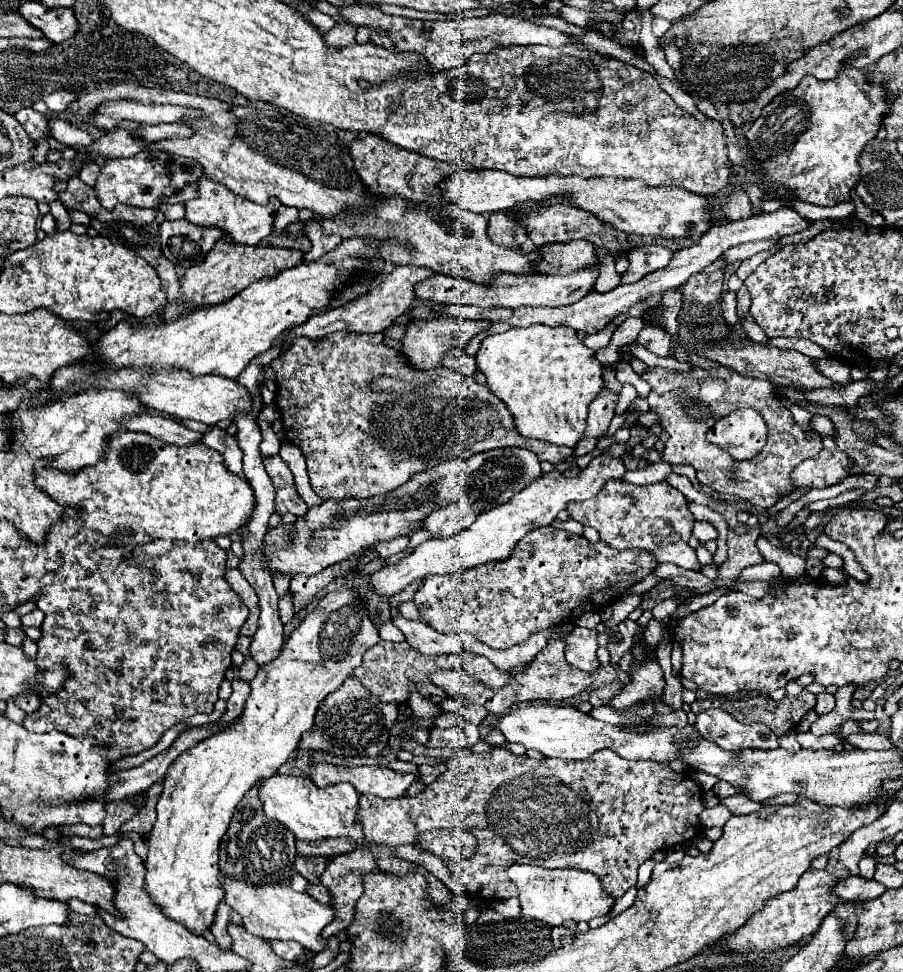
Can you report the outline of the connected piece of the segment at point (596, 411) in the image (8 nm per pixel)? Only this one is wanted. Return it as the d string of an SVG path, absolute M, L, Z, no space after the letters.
M603 389L599 397L589 407L589 419L587 419L587 431L585 435L591 437L603 437L609 429L609 423L613 419L613 409L617 403L617 393Z

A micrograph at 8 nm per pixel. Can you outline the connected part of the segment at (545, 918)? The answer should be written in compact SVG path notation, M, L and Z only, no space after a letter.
M511 865L507 875L519 887L523 915L539 919L547 925L563 925L565 921L591 921L593 917L609 915L615 899L601 887L597 875L579 869L545 869L535 865Z

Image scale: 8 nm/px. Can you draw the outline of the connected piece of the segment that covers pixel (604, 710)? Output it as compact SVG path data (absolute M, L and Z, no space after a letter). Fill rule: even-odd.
M593 707L589 711L589 715L593 719L599 719L599 721L605 721L605 723L611 723L611 725L613 725L613 719L617 719L617 723L621 723L621 719L623 719L621 713L615 711L615 709L611 709L611 707Z

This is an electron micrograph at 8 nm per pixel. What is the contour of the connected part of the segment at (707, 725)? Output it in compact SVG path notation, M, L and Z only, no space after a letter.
M707 709L697 715L695 729L727 751L737 749L777 749L777 735L763 723L743 725L723 709Z

